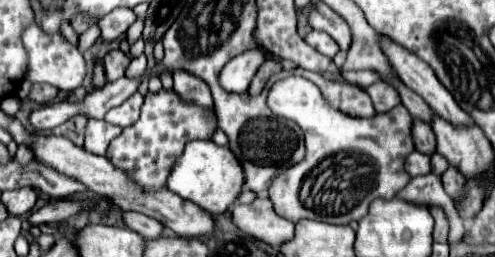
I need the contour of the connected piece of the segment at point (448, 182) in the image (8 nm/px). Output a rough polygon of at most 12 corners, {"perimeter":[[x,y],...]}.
{"perimeter":[[456,168],[442,174],[448,196],[458,206],[466,180]]}

